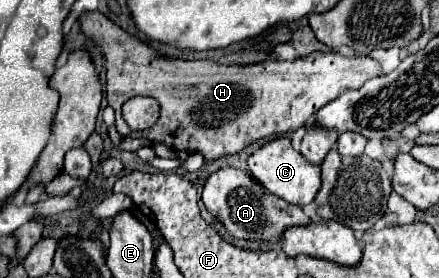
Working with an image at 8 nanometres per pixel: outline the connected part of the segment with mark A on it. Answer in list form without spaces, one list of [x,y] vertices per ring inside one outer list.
[[[230,166],[208,176],[204,190],[202,190],[202,202],[206,210],[214,218],[222,220],[226,230],[236,238],[276,240],[282,236],[282,230],[290,226],[310,224],[310,218],[302,212],[302,208],[280,200],[278,196],[264,190],[264,186],[260,186],[248,172],[236,170]]]

